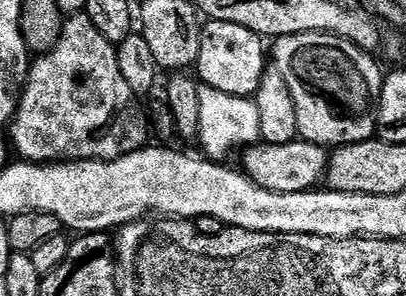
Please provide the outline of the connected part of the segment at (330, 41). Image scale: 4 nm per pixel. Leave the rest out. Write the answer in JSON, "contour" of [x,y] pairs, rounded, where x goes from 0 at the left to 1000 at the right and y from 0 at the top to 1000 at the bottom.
{"contour":[[[722,115],[682,132],[670,155],[670,223],[700,257],[709,311],[729,351],[729,419],[741,476],[830,500],[879,480],[906,480],[926,453],[931,328],[941,321],[946,236],[921,213],[924,186],[887,166],[825,115]]]}

